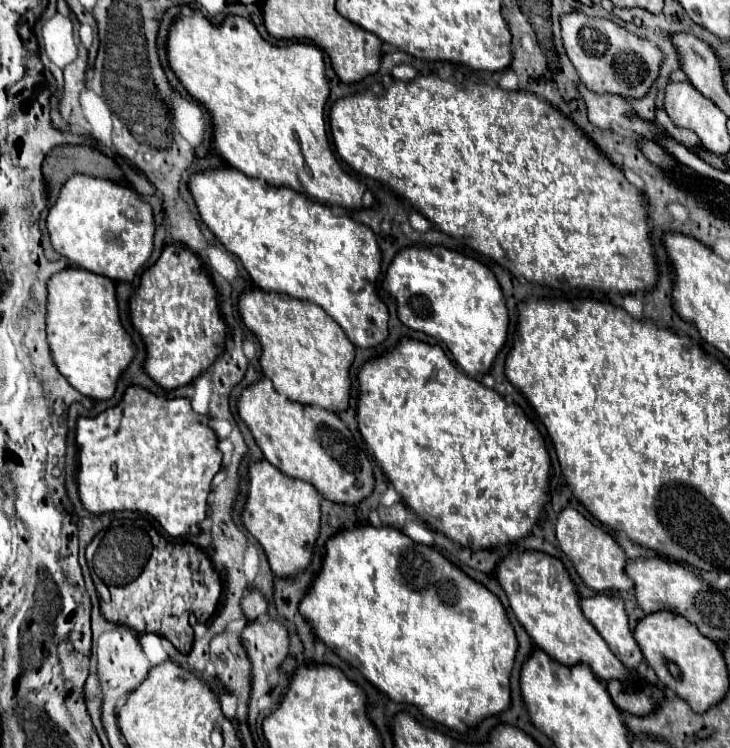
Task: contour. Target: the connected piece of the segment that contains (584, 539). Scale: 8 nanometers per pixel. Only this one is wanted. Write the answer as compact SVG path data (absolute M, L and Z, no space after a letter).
M563 508L559 512L557 524L555 524L555 536L559 542L559 550L571 560L575 572L579 574L579 578L583 580L585 586L589 586L595 592L613 592L613 590L629 592L633 588L631 580L627 580L627 576L623 574L625 554L623 554L621 546L609 534L605 534L601 528L591 524L585 516L581 516L577 510Z

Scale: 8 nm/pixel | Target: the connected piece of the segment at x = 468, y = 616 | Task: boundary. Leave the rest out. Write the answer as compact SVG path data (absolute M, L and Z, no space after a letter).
M357 526L351 530L341 530L327 542L327 554L323 558L321 570L315 574L311 588L303 596L299 604L301 616L311 624L315 636L333 652L341 656L347 664L357 668L373 686L377 686L383 694L387 694L395 702L413 704L421 710L421 714L437 724L443 724L447 728L453 728L457 732L467 732L475 724L479 724L483 718L499 714L509 708L511 704L511 692L509 692L509 674L513 668L515 652L517 652L517 638L515 632L507 620L505 608L499 602L495 594L491 594L483 584L471 580L463 570L459 570L455 564L451 564L447 558L443 558L435 548L417 544L405 534L401 534L397 528L391 526Z

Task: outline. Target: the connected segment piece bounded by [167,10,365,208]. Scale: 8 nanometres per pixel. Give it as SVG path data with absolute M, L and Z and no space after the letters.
M193 10L189 16L179 16L171 26L169 26L169 34L167 34L167 60L171 70L175 72L175 76L179 78L179 82L185 86L185 90L193 96L193 100L197 100L201 106L205 106L205 110L211 116L211 124L213 124L213 146L215 150L221 154L221 158L237 168L239 172L243 172L249 178L263 178L271 184L285 184L293 190L299 192L307 192L313 200L329 204L329 206L345 206L345 208L361 208L361 196L365 192L365 186L349 176L341 164L337 162L337 158L333 156L331 148L329 148L329 140L327 140L327 132L325 132L325 120L323 120L323 112L325 112L325 102L329 96L329 84L325 80L325 64L323 64L323 52L313 46L313 44L305 44L305 42L289 42L287 46L275 46L267 40L261 38L261 34L257 32L257 28L243 16L225 16L225 20L221 24L213 24L201 10Z

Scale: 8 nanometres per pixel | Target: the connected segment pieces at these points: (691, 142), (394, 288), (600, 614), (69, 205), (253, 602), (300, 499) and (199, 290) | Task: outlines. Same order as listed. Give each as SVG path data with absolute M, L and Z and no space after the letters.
M673 126L673 128L671 128L667 134L669 134L669 136L673 136L677 142L681 142L681 144L687 144L689 148L699 144L697 136L695 136L693 132L687 132L687 130L683 130L683 128L675 128L675 126Z
M409 246L395 254L383 288L397 302L399 320L407 328L443 342L469 376L489 372L507 340L509 314L499 282L487 266L445 246Z
M597 594L581 600L581 610L593 624L593 628L601 634L601 638L607 642L611 652L629 670L635 670L637 664L643 660L643 654L629 630L623 602L613 594Z
M71 176L59 192L59 198L55 206L49 210L47 216L47 230L51 238L51 246L55 252L65 256L69 264L75 264L79 268L85 268L89 272L109 276L111 280L123 280L133 282L141 266L149 260L153 250L153 210L151 206L129 186L117 184L103 178L93 176Z
M247 590L243 600L241 600L241 608L243 608L243 616L253 622L259 618L259 614L267 612L267 600L263 598L261 592L257 590Z
M267 460L251 464L247 480L249 492L241 512L241 524L263 546L271 570L277 576L295 576L311 562L313 544L319 534L321 496L309 482L289 478Z
M167 246L161 258L145 270L139 290L129 300L129 314L133 328L141 334L147 346L143 370L157 386L167 392L191 384L193 378L203 374L225 348L225 322L217 308L215 288L201 266L201 260L185 246Z

